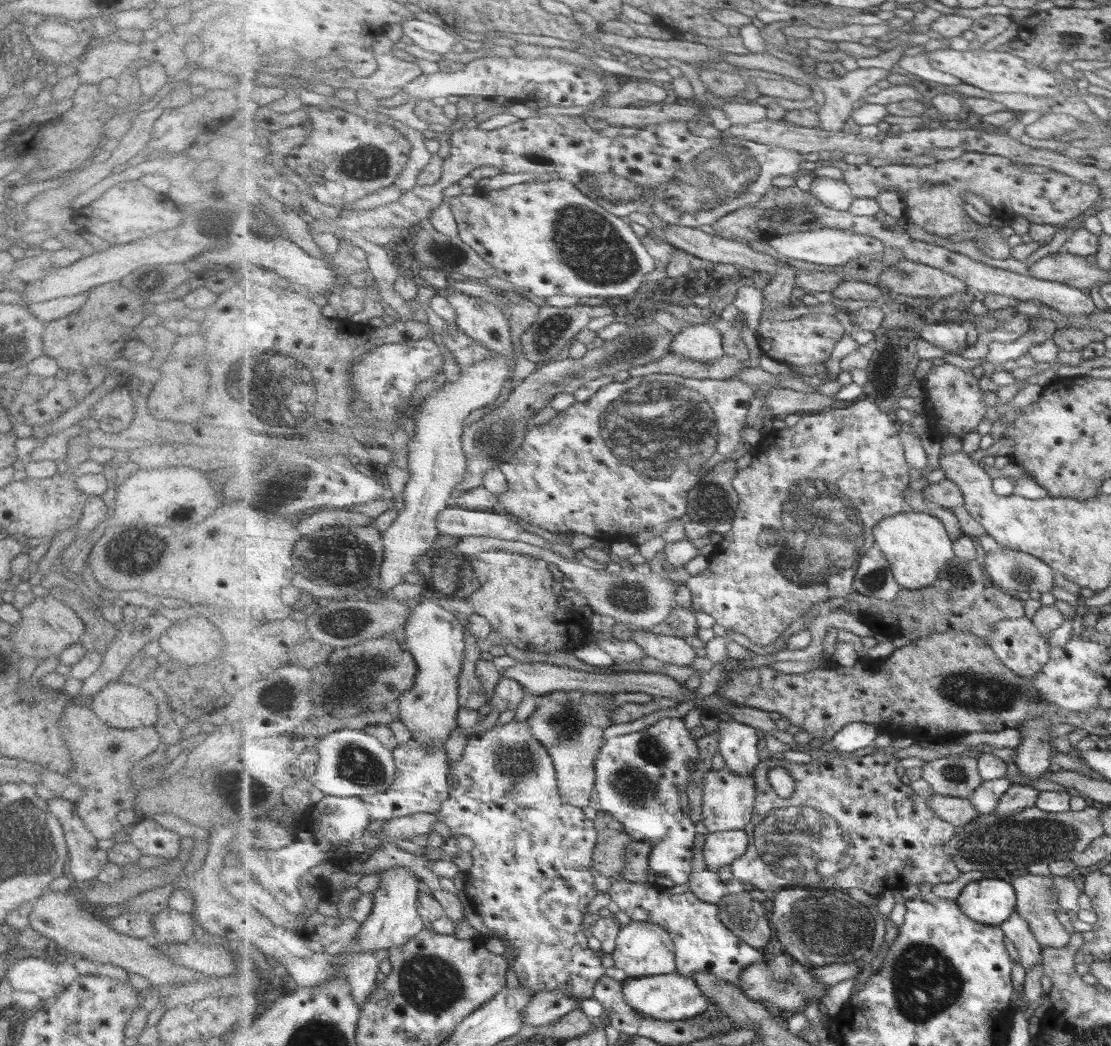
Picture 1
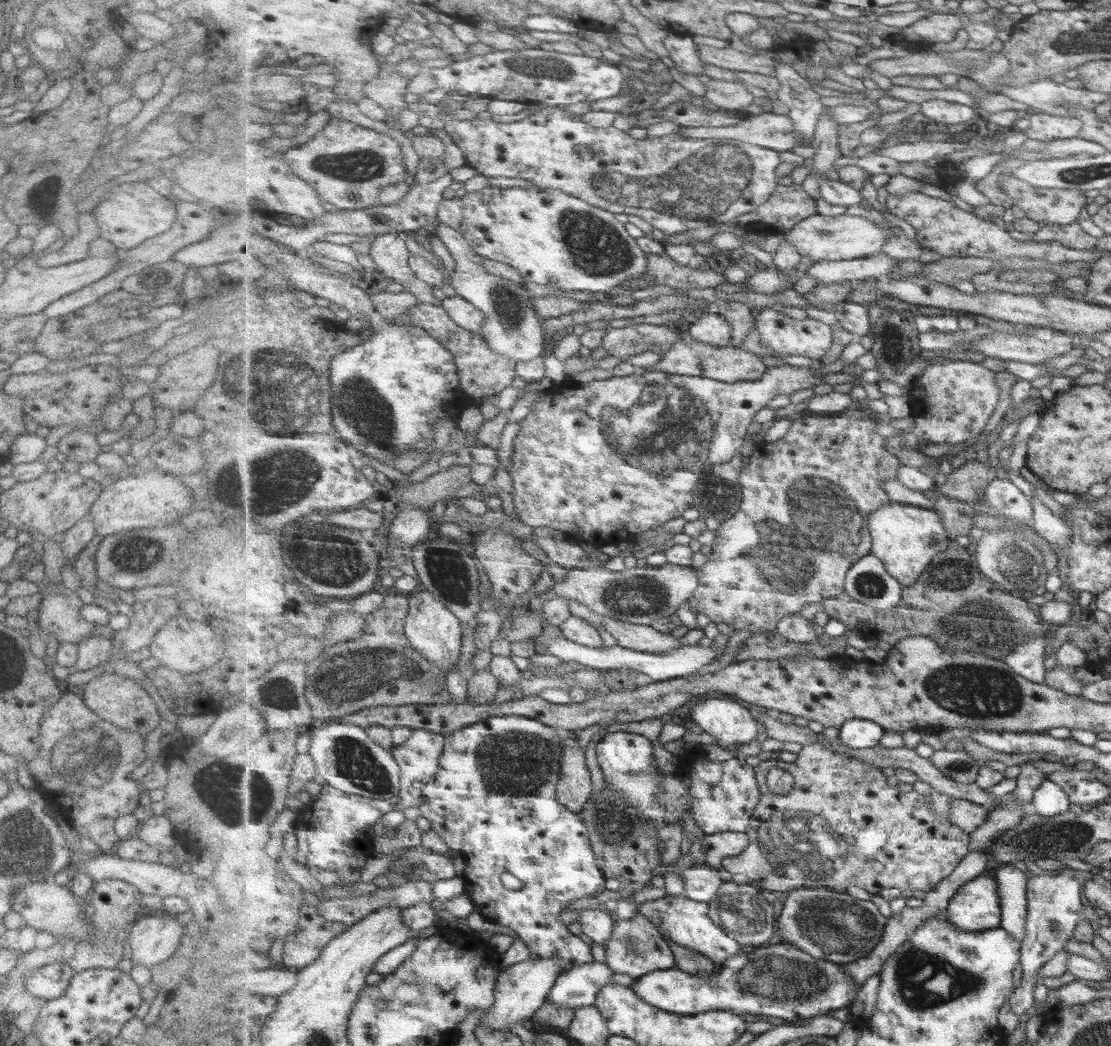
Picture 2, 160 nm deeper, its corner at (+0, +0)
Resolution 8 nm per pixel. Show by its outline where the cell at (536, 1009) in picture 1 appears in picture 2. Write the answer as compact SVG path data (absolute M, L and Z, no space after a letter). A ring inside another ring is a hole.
M591 962L563 974L549 1001L560 1008L588 1008L596 1005L604 987L614 982L614 970L606 962Z

